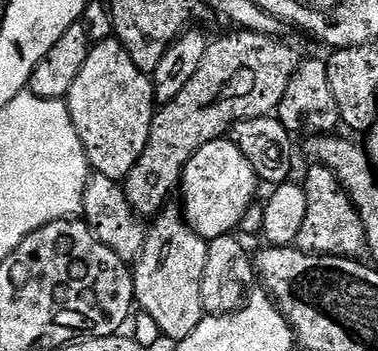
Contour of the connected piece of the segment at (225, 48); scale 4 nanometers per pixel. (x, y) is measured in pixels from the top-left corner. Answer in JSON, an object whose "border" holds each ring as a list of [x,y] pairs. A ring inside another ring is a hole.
{"border":[[[242,29],[234,33],[236,35],[212,38],[189,85],[185,85],[173,101],[156,110],[145,153],[137,157],[137,165],[129,169],[121,183],[127,204],[136,215],[154,217],[168,206],[167,194],[180,186],[185,165],[201,145],[224,138],[236,123],[274,116],[278,112],[289,77],[299,68],[301,55],[273,35],[258,35]]]}

